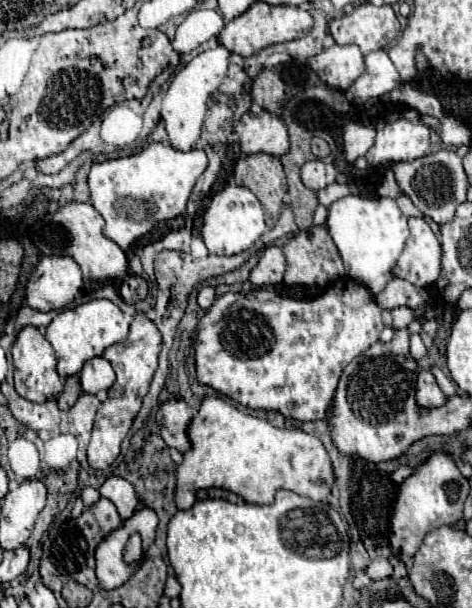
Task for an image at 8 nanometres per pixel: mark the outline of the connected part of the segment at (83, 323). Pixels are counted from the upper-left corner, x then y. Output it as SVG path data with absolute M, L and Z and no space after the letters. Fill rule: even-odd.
M95 299L89 303L83 303L75 309L67 309L51 321L51 325L45 331L47 341L53 345L57 353L57 371L61 377L69 377L81 371L83 363L103 355L103 351L115 343L121 343L129 333L129 321L123 315L123 311L111 303L109 299Z

